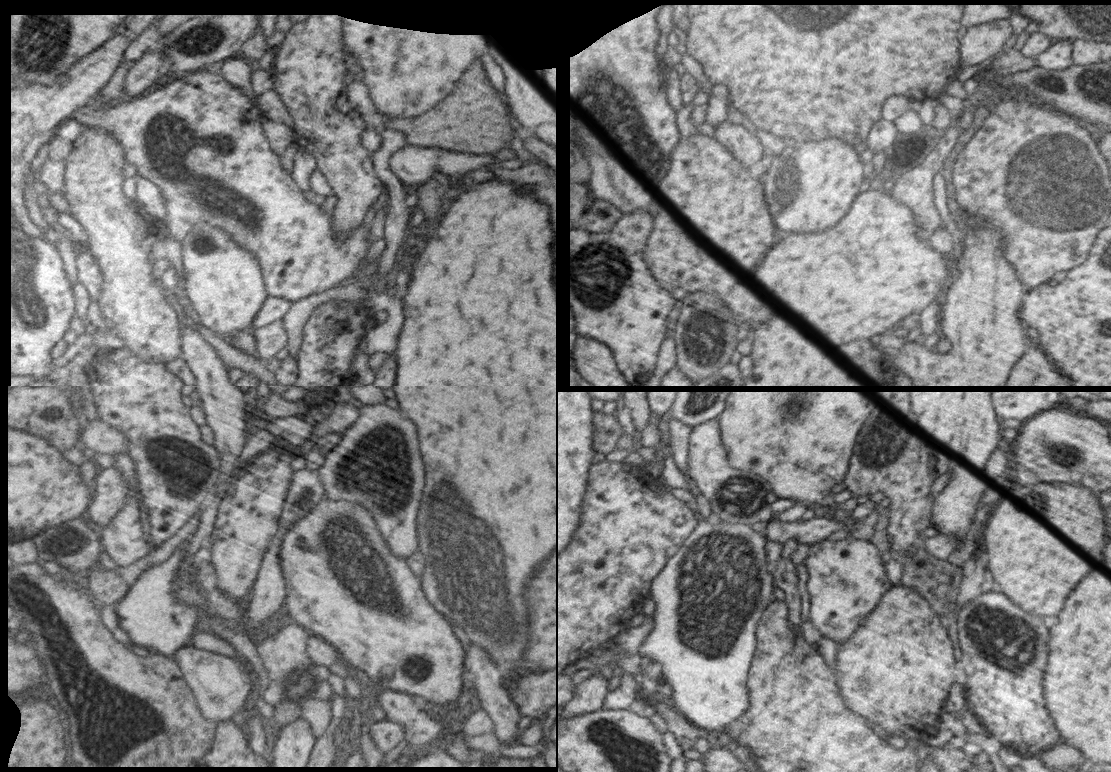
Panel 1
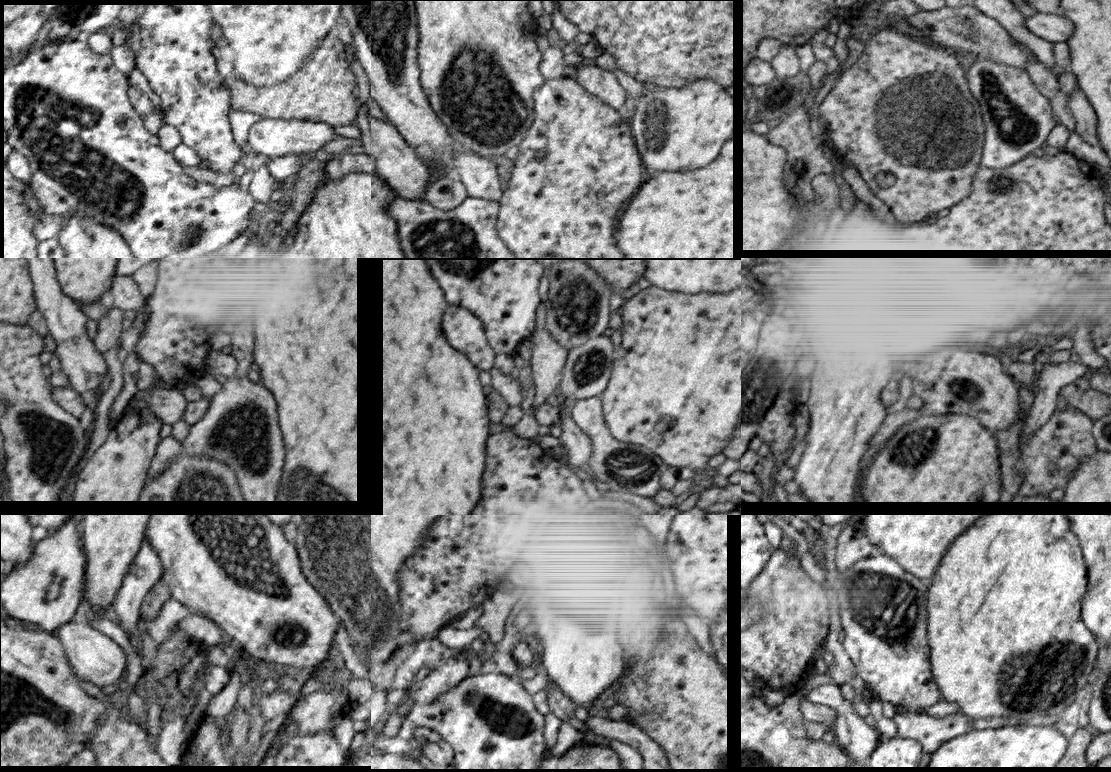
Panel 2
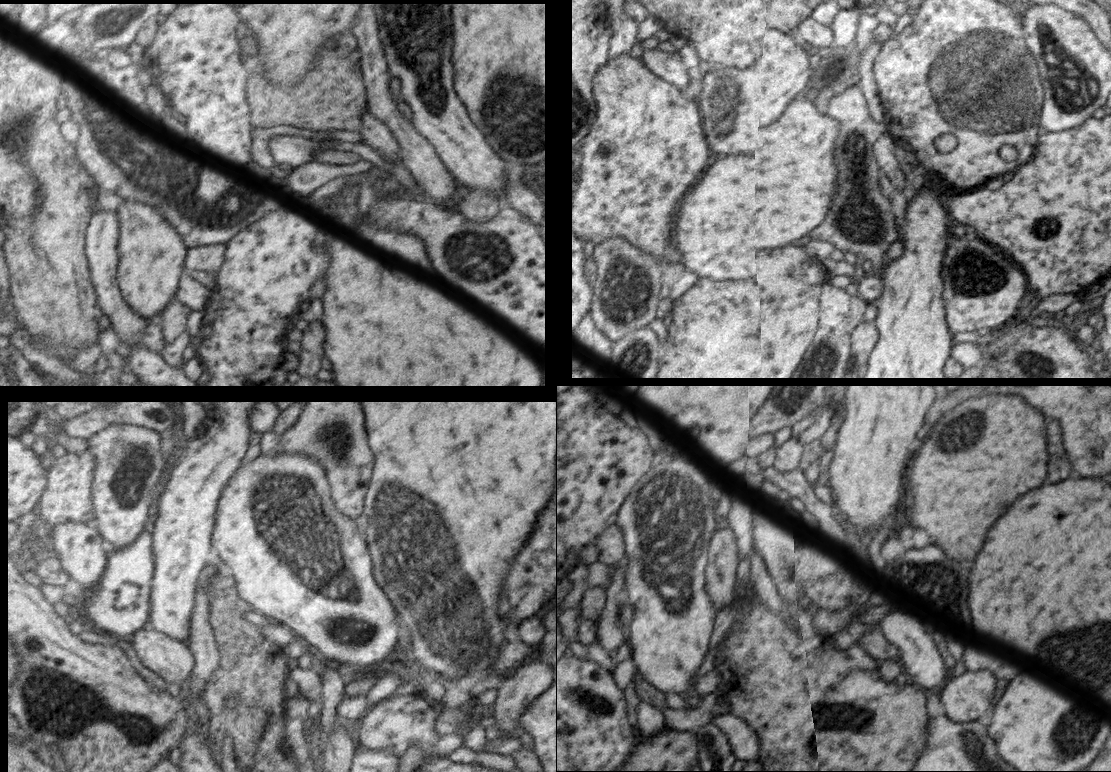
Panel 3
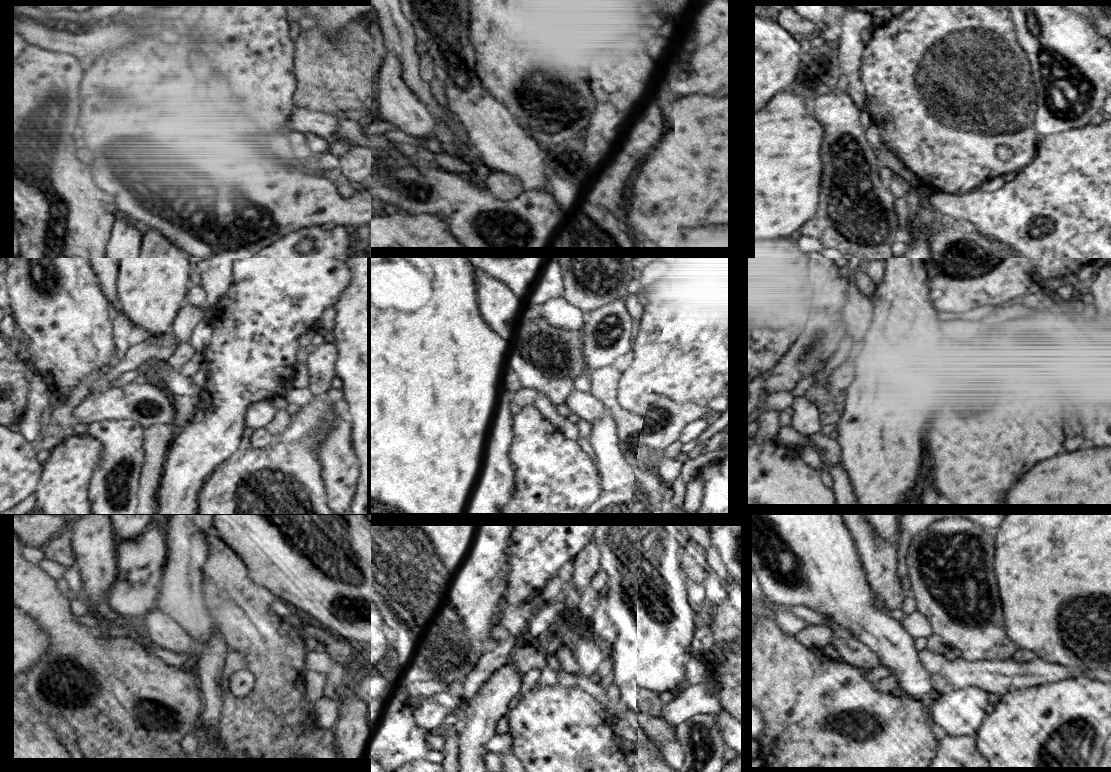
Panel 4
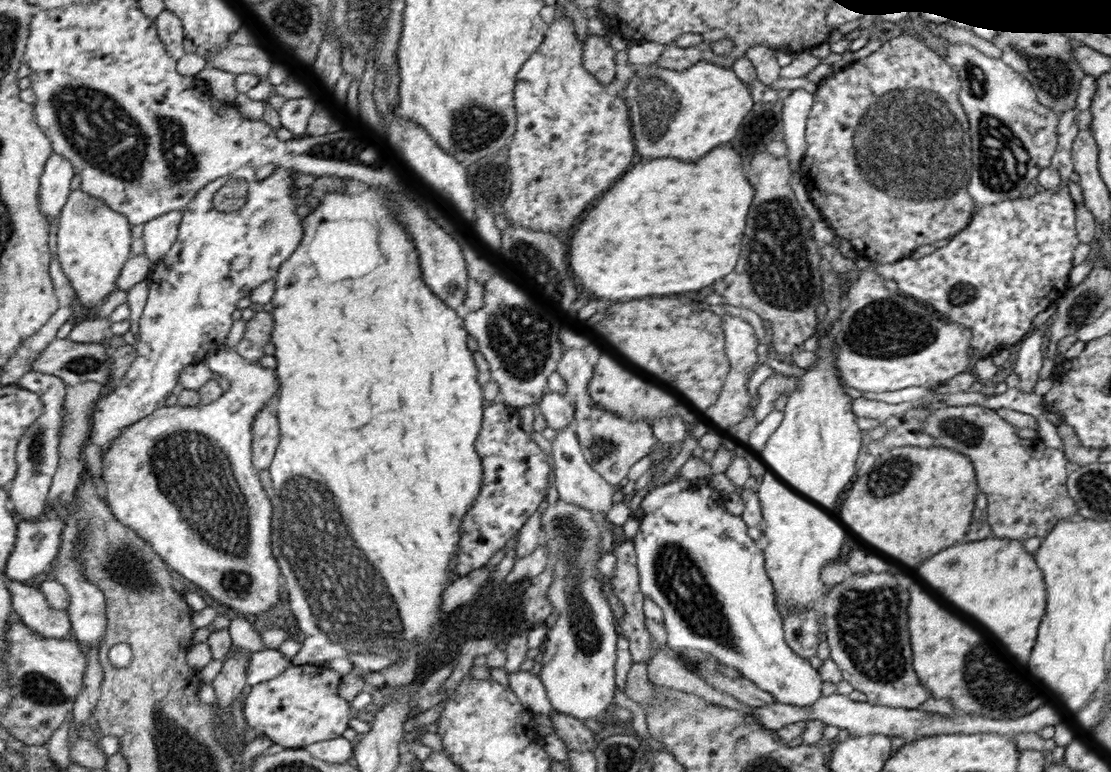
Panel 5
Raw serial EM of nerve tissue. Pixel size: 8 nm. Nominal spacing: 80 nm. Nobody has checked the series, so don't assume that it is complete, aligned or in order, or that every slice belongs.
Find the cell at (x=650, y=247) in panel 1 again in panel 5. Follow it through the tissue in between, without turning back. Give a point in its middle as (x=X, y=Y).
(x=570, y=143)

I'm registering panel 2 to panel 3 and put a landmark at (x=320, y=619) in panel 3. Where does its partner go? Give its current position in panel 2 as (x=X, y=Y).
(x=250, y=615)

